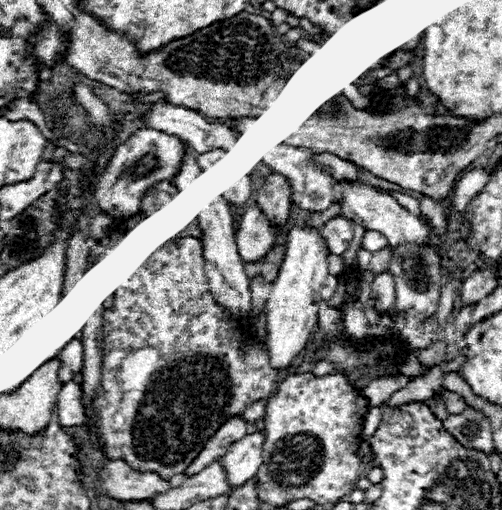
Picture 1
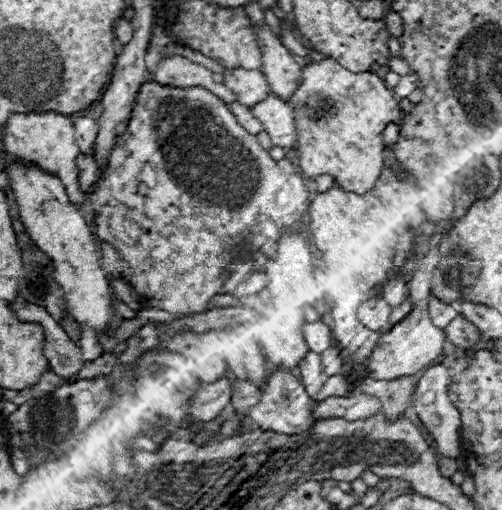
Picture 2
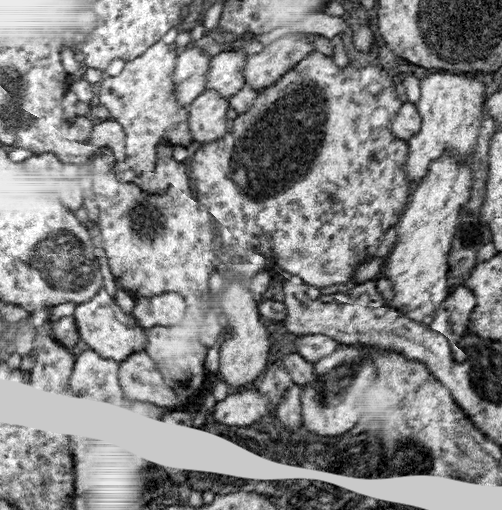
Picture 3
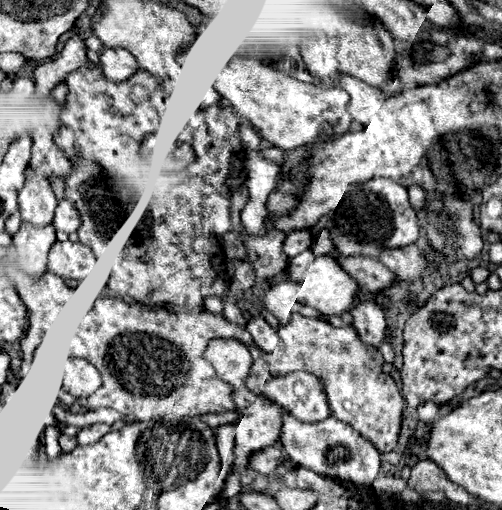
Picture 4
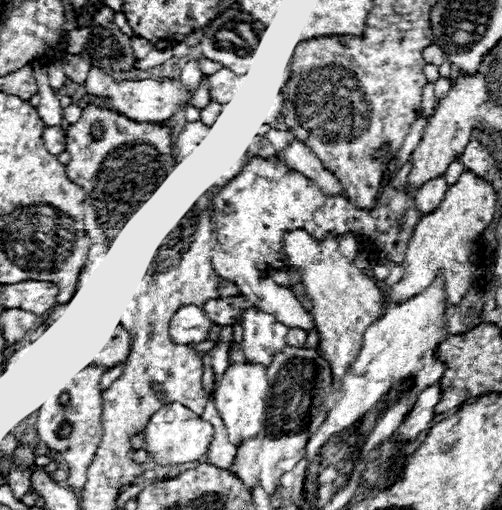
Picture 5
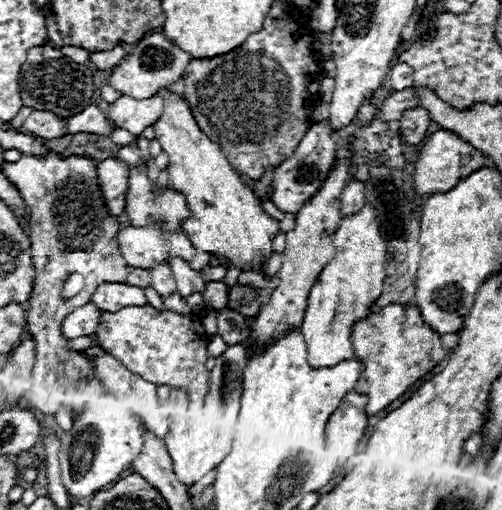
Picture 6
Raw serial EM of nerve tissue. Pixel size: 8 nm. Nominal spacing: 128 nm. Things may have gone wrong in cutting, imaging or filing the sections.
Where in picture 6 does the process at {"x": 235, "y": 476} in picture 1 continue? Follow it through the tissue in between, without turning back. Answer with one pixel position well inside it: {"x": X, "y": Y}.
{"x": 113, "y": 175}

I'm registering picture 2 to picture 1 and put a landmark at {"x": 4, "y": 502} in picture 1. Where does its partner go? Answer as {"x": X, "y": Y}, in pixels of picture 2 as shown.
{"x": 36, "y": 21}

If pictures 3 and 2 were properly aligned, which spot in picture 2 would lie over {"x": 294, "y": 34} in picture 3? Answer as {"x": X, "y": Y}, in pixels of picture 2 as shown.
{"x": 196, "y": 71}

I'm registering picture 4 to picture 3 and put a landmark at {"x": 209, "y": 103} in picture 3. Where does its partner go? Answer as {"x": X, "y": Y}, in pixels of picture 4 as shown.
{"x": 50, "y": 247}

